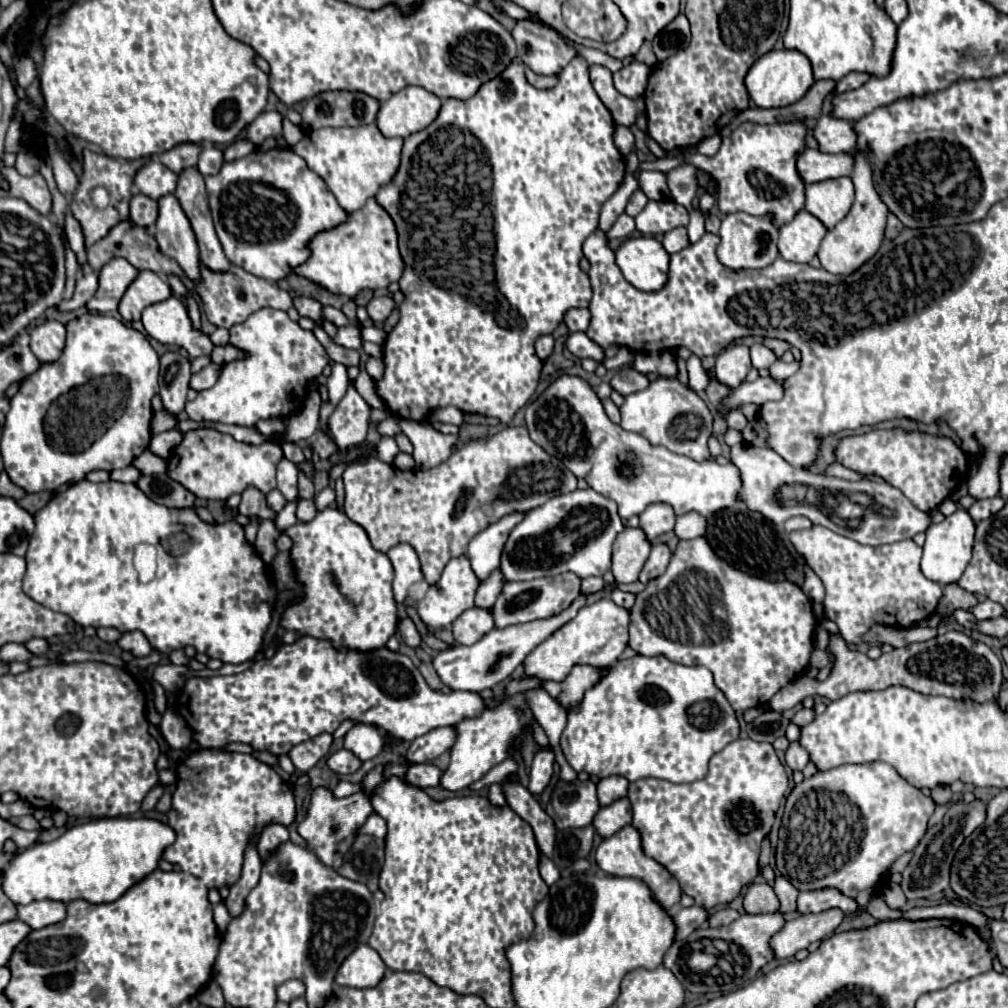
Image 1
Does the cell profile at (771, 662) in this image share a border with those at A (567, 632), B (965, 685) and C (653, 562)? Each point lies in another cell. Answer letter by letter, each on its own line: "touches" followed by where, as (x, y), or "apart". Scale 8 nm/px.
A: touches (628, 627)
B: touches (782, 688)
C: touches (663, 570)

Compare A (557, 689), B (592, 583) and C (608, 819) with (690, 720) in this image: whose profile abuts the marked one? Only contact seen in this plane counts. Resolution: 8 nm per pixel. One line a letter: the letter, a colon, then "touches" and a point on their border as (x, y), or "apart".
A: touches (590, 688)
B: apart
C: apart

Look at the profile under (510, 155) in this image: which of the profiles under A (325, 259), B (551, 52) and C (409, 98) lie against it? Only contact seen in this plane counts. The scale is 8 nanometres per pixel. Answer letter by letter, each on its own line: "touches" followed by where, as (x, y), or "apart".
A: touches (397, 235)
B: touches (568, 63)
C: touches (429, 124)

